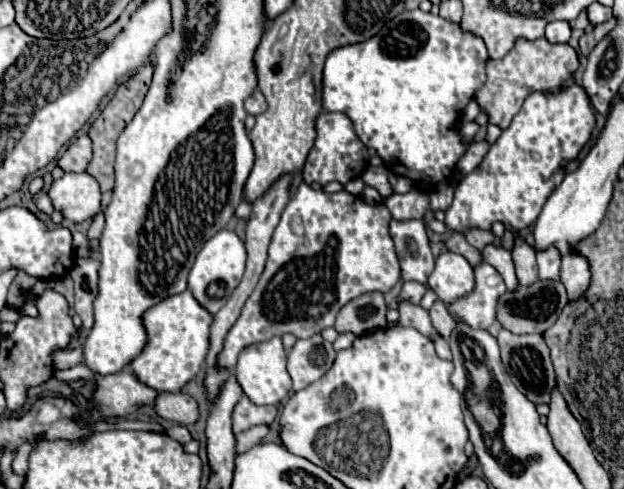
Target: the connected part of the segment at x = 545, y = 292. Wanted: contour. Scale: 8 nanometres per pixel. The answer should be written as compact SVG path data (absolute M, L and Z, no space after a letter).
M538 279L536 283L528 287L518 285L516 291L506 291L498 301L496 319L510 333L544 333L550 325L554 325L566 301L568 301L568 295L566 295L566 287L562 285L562 281Z

